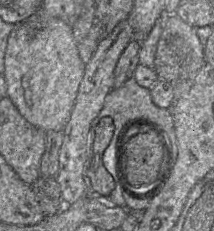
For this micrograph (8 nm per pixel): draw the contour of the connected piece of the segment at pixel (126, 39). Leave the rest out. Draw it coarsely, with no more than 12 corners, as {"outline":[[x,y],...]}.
{"outline":[[127,19],[86,64],[63,129],[59,183],[64,205],[88,196],[89,131],[114,88],[132,39]]}

